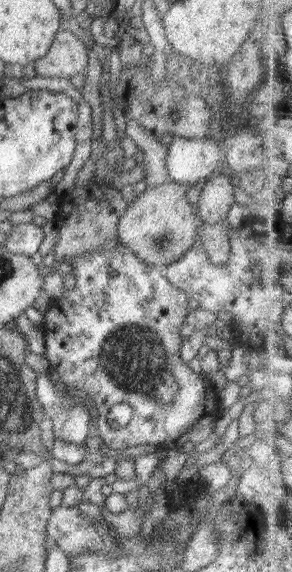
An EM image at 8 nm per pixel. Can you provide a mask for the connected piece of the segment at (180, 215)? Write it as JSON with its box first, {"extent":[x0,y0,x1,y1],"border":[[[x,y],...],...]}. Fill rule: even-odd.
{"extent":[117,181,198,269],"border":[[[166,181],[147,187],[142,194],[135,196],[126,213],[120,217],[117,228],[119,242],[150,266],[162,269],[178,261],[198,239],[196,210],[187,200],[186,191],[187,186],[183,183]]]}

